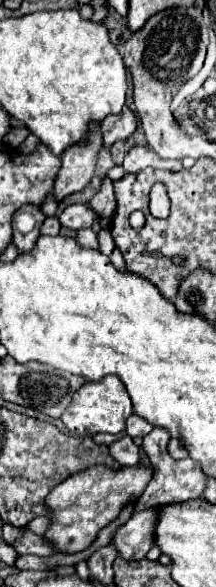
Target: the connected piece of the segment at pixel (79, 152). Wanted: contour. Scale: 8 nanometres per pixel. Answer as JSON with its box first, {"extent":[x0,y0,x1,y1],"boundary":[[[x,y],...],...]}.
{"extent":[54,122,100,202],"boundary":[[[90,122],[88,138],[84,142],[78,142],[78,146],[70,146],[70,150],[64,150],[62,154],[62,168],[54,182],[54,194],[58,202],[64,196],[82,190],[90,182],[100,148],[100,122]]]}

